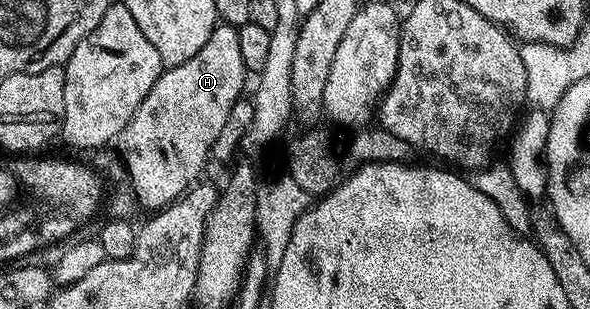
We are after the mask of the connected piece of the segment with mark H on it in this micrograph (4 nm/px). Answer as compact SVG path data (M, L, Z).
M216 24L214 31L205 39L205 47L193 55L193 59L185 59L185 63L164 68L159 78L153 83L149 95L141 99L137 111L133 111L133 119L117 138L119 153L127 164L129 188L136 202L147 211L166 209L178 197L182 197L199 177L211 157L213 143L217 143L217 135L225 128L225 119L229 119L229 111L233 111L233 103L244 96L243 84L249 77L245 67L245 59L241 59L241 39L238 28L234 25Z

